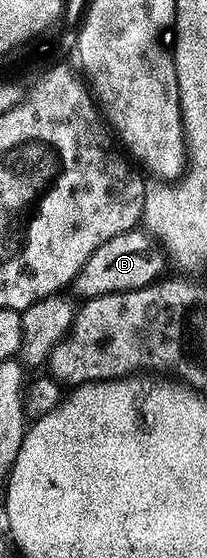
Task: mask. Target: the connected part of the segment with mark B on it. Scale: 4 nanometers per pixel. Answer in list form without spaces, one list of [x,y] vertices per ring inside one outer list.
[[[135,227],[129,233],[116,235],[116,239],[108,239],[108,243],[92,251],[88,263],[84,263],[84,267],[74,276],[73,296],[78,299],[89,299],[109,293],[141,289],[159,277],[163,269],[164,257],[159,248],[141,228]]]

